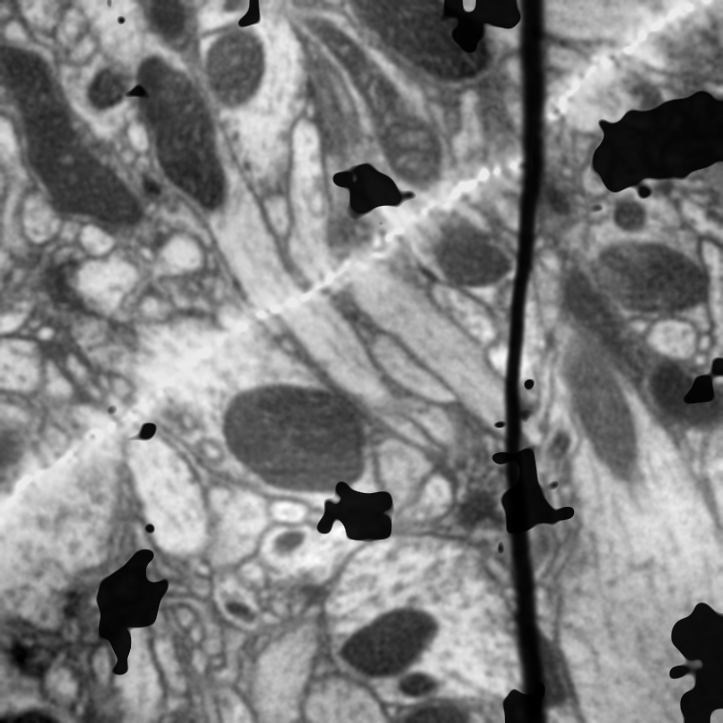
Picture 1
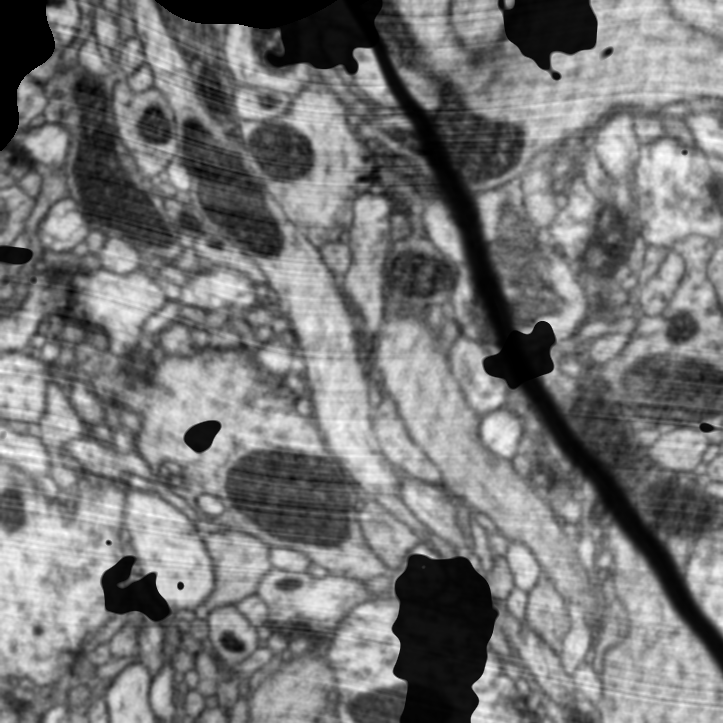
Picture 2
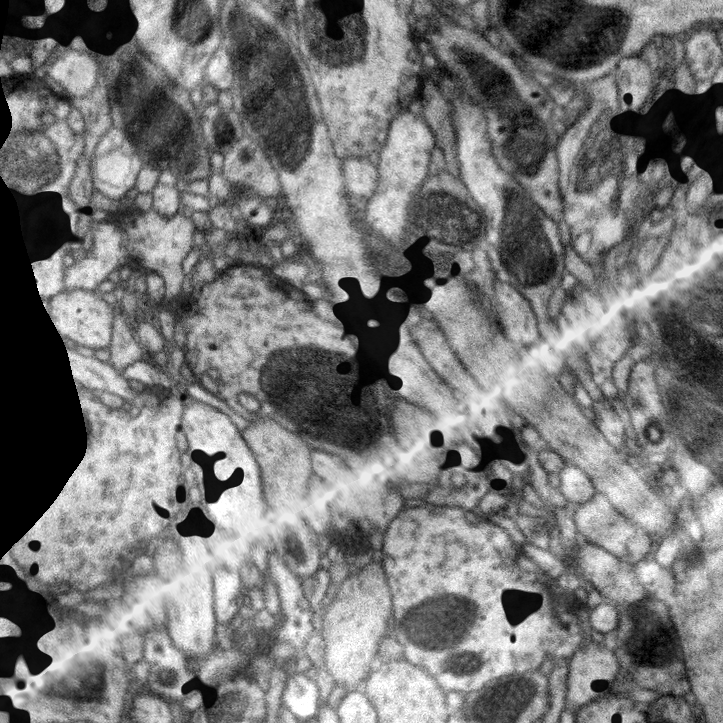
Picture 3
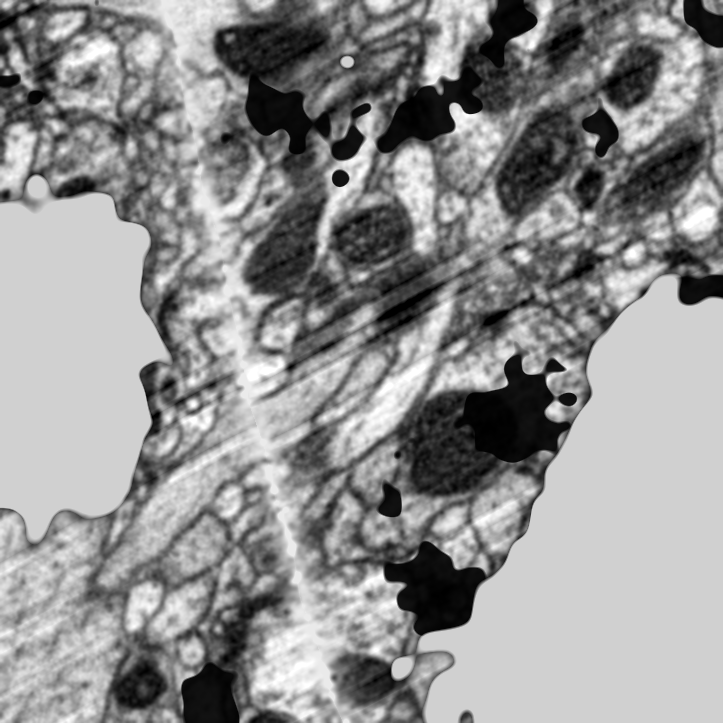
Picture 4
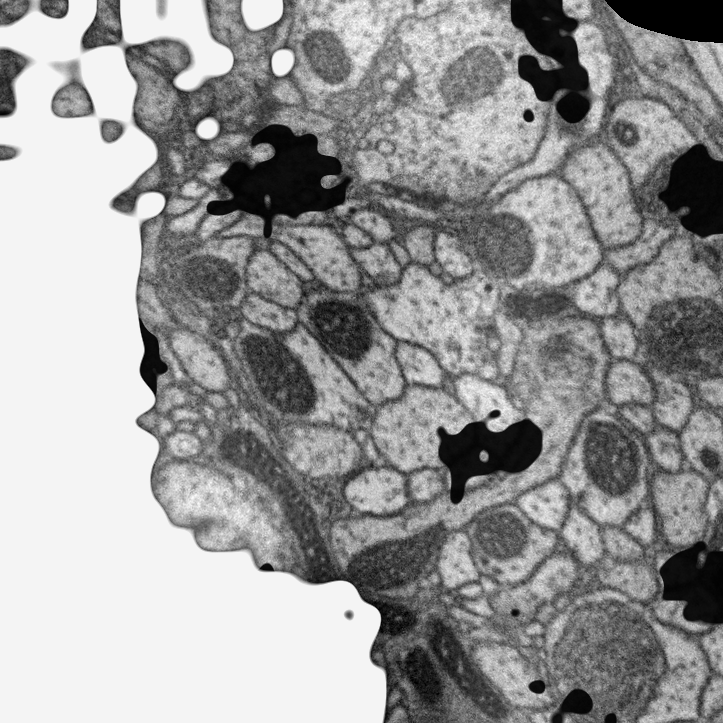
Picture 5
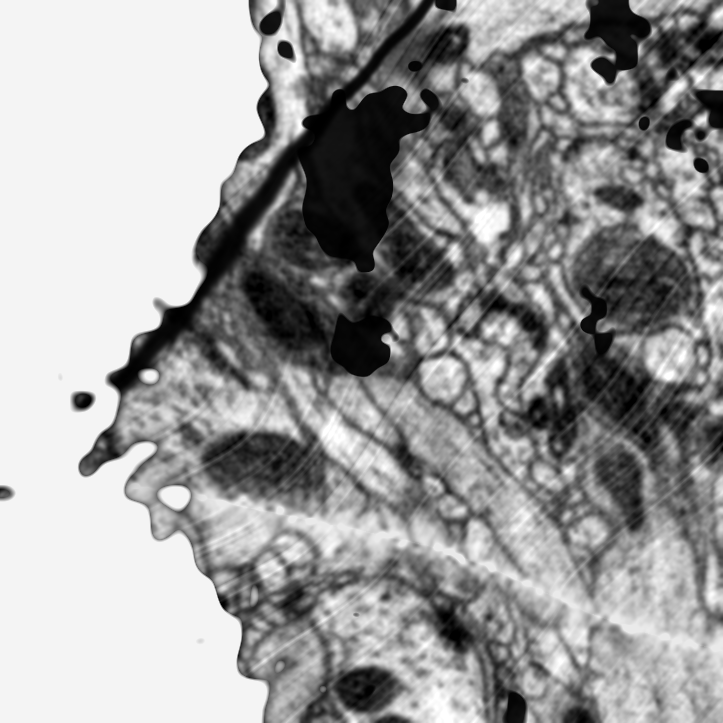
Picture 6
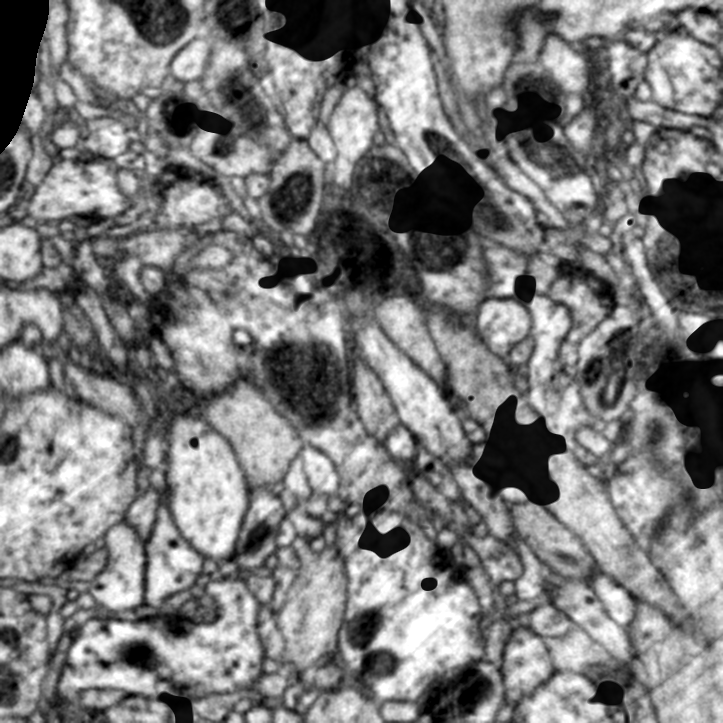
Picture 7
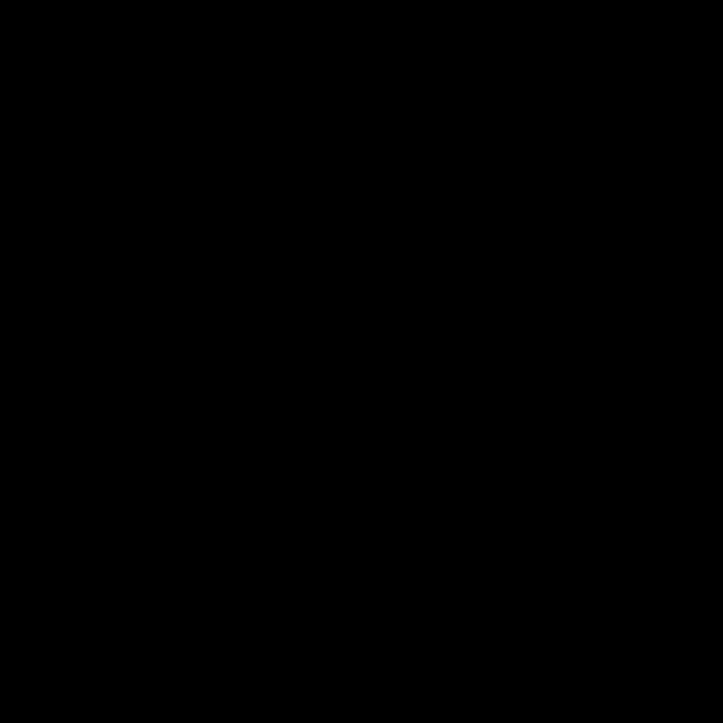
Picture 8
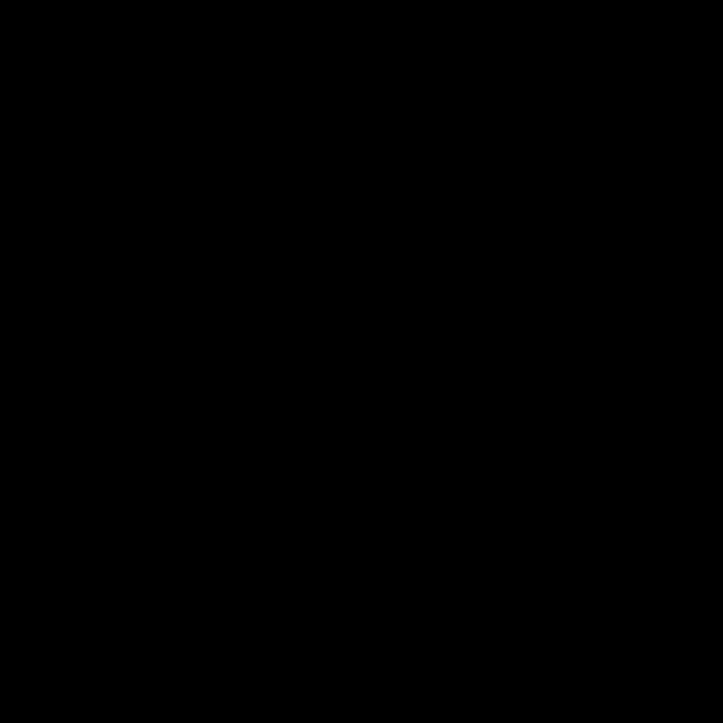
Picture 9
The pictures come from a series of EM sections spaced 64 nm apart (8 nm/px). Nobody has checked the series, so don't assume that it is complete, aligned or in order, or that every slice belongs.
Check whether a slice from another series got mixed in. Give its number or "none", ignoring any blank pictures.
5

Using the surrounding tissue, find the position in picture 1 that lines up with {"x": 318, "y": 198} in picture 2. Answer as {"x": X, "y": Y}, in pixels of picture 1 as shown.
{"x": 261, "y": 123}

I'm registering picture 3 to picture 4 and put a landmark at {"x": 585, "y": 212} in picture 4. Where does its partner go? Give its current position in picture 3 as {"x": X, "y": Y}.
{"x": 218, "y": 159}

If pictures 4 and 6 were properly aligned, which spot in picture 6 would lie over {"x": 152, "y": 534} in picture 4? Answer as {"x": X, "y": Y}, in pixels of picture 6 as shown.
{"x": 548, "y": 564}

